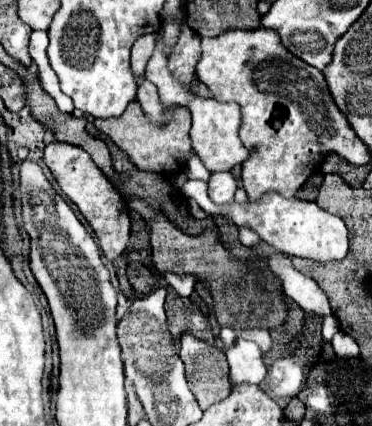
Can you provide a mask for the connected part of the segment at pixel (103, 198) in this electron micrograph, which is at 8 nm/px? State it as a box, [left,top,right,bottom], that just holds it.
[43,141,129,261]

